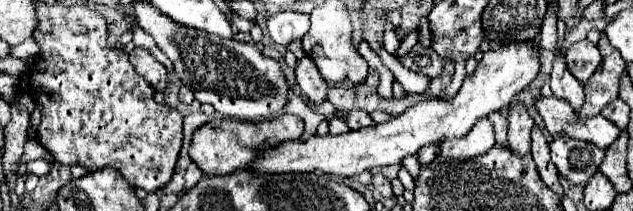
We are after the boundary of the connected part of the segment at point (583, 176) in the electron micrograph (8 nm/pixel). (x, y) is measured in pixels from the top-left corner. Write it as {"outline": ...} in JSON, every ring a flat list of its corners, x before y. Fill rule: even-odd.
{"outline":[[568,135,556,137,550,143,550,151,560,175,574,185,586,185,604,159,602,149,580,139,572,139]]}

